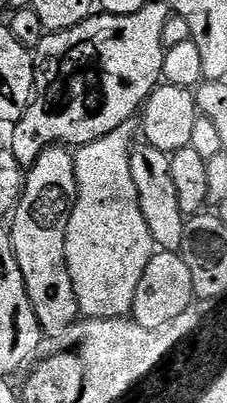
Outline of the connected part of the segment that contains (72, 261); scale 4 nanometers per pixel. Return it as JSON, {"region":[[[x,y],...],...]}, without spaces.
{"region":[[[123,123],[121,127],[114,129],[114,133],[106,133],[106,137],[98,137],[98,141],[75,148],[74,151],[78,197],[68,222],[64,244],[68,272],[74,284],[74,293],[78,297],[80,314],[89,319],[127,316],[134,305],[138,281],[142,281],[142,273],[146,273],[146,265],[154,254],[152,234],[146,225],[146,217],[142,217],[138,189],[130,173],[130,157],[138,135],[137,128],[136,131],[134,128],[132,123]]]}

